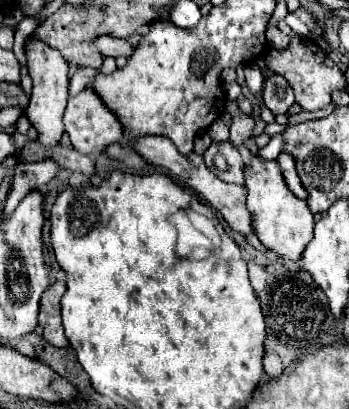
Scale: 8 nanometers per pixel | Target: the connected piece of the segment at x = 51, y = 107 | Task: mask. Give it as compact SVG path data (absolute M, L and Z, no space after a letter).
M26 40L26 58L28 58L28 72L32 78L32 94L30 94L30 104L26 108L28 120L32 120L32 126L38 132L38 142L44 148L52 148L60 144L60 138L64 134L64 108L68 102L68 64L60 56L60 52L54 52L48 48L42 40Z

